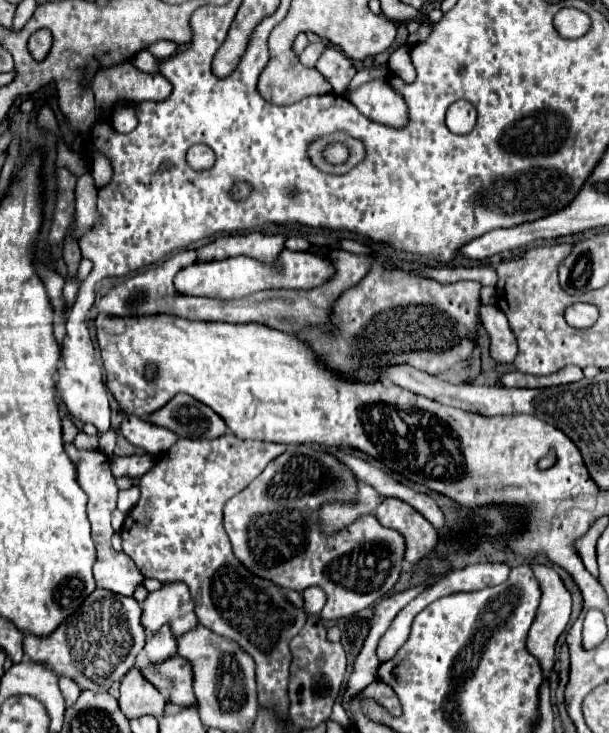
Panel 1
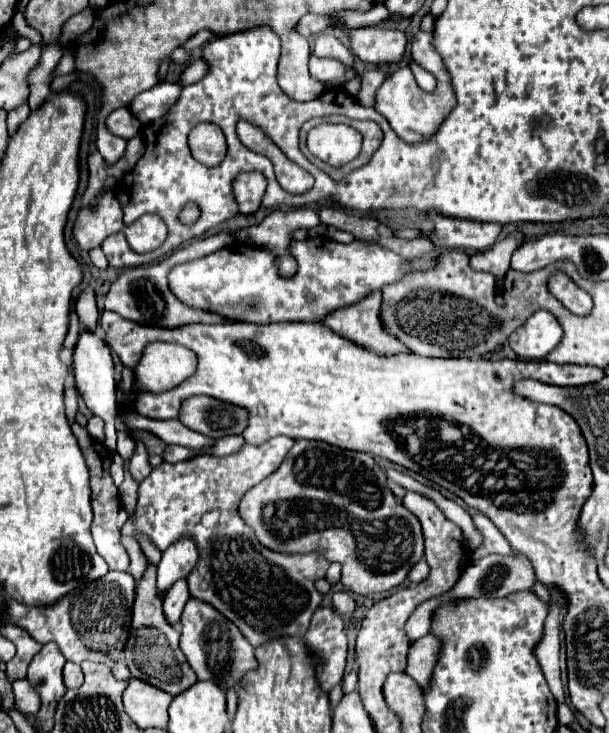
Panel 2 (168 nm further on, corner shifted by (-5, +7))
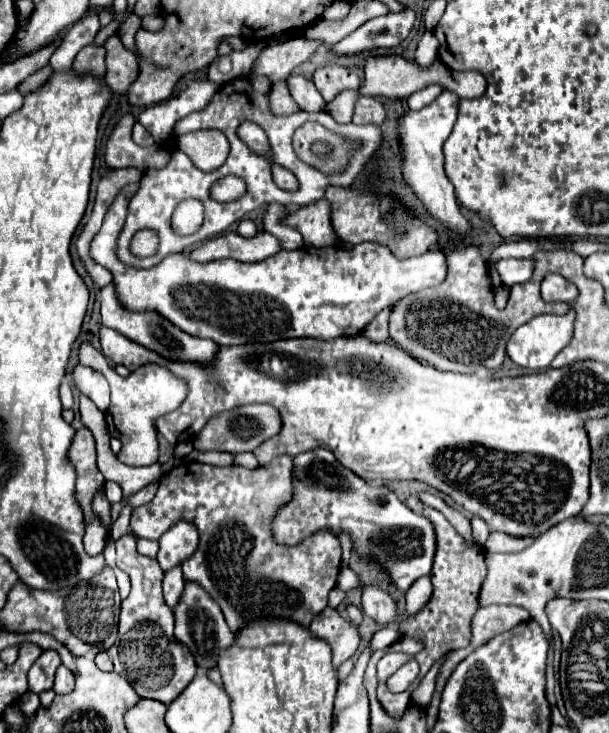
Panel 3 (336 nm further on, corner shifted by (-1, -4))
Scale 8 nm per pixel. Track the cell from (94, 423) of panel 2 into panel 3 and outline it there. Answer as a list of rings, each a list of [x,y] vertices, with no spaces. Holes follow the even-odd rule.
[[[139,538],[139,546],[137,550],[149,558],[155,558],[157,556],[157,550],[159,550],[159,542],[157,540],[143,540]]]

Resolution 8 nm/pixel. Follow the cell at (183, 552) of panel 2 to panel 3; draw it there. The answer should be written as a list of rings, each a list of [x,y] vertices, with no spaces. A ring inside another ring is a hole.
[[[179,520],[173,524],[161,538],[159,538],[159,554],[157,560],[163,570],[173,568],[175,564],[181,564],[191,552],[197,548],[197,528],[191,522]]]

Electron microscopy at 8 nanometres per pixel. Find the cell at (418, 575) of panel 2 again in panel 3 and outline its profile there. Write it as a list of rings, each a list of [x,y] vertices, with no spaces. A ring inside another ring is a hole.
[[[429,576],[419,578],[419,580],[407,590],[407,612],[409,612],[411,616],[417,614],[417,612],[429,602],[431,592],[433,592],[433,586],[431,586]]]

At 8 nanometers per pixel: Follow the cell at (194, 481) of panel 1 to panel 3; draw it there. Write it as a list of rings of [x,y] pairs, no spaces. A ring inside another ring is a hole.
[[[277,456],[271,466],[267,468],[255,468],[255,470],[249,470],[249,468],[243,468],[243,466],[211,466],[211,464],[201,464],[201,462],[183,462],[179,464],[177,468],[169,470],[167,474],[161,476],[159,480],[159,490],[155,494],[155,498],[145,504],[145,506],[139,506],[133,510],[133,516],[131,516],[131,532],[135,532],[139,538],[151,538],[151,540],[157,540],[167,528],[171,528],[171,524],[179,522],[179,520],[187,520],[187,522],[193,522],[199,530],[199,546],[197,550],[193,552],[193,556],[189,556],[187,560],[183,560],[183,576],[187,580],[195,580],[197,584],[203,584],[203,588],[207,588],[207,592],[219,602],[223,614],[225,614],[225,620],[231,628],[231,632],[237,632],[237,628],[243,628],[243,624],[247,624],[247,620],[255,620],[259,616],[279,616],[279,618],[291,618],[303,626],[309,626],[311,620],[327,606],[327,598],[329,598],[329,592],[335,588],[337,584],[337,574],[341,570],[341,544],[339,544],[339,538],[333,530],[325,528],[321,532],[313,532],[309,538],[305,538],[303,542],[299,542],[297,546],[283,546],[283,544],[277,544],[273,540],[273,532],[271,532],[271,524],[279,512],[279,508],[283,508],[287,502],[291,502],[291,496],[293,496],[293,462],[283,462],[283,460],[289,460],[287,456]]]

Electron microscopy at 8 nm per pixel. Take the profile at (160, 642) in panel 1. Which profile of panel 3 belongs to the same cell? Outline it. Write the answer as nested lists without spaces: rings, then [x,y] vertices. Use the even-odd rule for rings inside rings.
[[[175,566],[171,570],[165,572],[163,576],[163,594],[165,594],[165,602],[169,604],[169,608],[175,608],[175,602],[179,600],[181,592],[183,592],[183,574],[181,574],[181,566]]]

